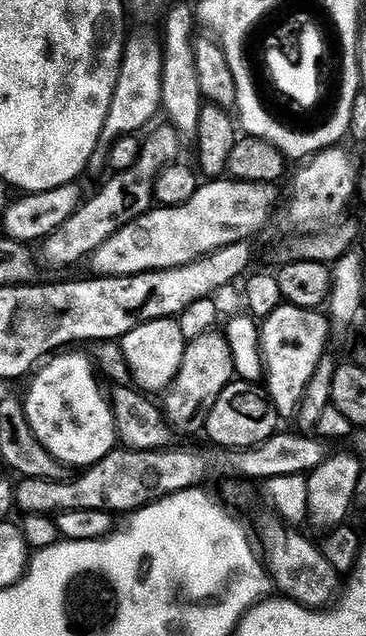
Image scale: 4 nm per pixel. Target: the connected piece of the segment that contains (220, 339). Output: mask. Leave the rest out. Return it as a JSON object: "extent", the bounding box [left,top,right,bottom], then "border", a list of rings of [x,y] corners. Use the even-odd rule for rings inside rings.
{"extent":[161,330,235,433],"border":[[[212,330],[203,336],[190,339],[186,343],[180,372],[163,398],[165,404],[162,403],[161,408],[165,421],[176,433],[200,433],[204,429],[205,417],[208,416],[211,406],[218,401],[219,395],[235,377],[234,358],[224,333]]]}

